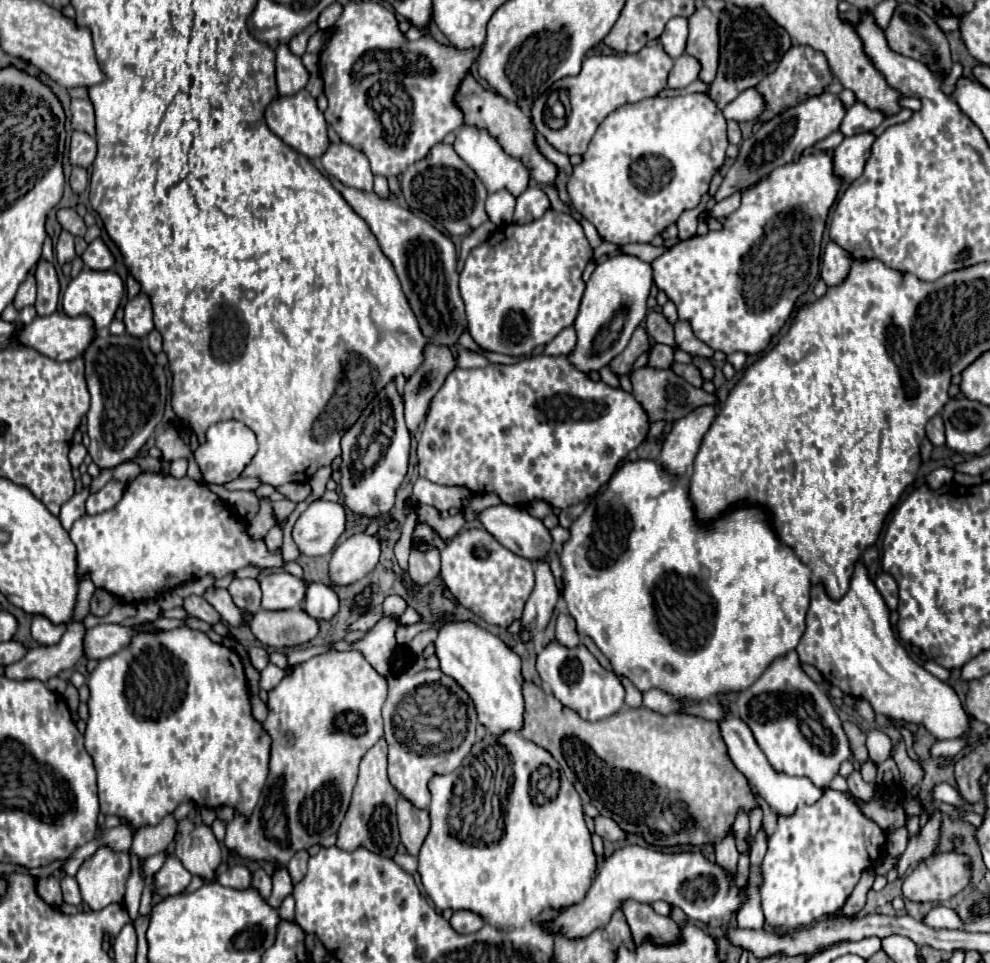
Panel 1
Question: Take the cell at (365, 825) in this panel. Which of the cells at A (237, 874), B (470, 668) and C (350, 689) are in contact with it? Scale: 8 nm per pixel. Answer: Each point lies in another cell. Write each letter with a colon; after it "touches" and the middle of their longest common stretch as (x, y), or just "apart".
A: apart
B: apart
C: touches (355, 783)

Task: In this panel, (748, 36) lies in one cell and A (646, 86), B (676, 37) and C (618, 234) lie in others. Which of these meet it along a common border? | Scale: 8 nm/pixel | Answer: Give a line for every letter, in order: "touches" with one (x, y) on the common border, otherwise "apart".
A: apart
B: apart
C: touches (713, 101)

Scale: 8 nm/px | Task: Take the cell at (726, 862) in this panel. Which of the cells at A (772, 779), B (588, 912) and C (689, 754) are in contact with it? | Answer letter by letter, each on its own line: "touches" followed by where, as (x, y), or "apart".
A: apart
B: touches (724, 871)
C: touches (722, 839)

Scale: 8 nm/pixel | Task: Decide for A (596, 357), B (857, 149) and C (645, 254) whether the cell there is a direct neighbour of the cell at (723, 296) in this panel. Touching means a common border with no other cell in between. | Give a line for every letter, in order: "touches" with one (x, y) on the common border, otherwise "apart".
A: touches (652, 271)
B: touches (832, 169)
C: touches (659, 255)

